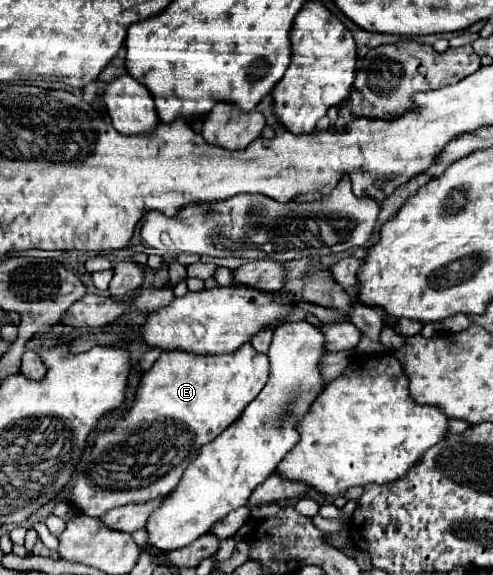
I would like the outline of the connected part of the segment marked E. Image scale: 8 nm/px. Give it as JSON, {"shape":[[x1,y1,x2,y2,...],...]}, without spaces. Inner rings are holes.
{"shape":[[250,343,240,347,240,351,222,355,198,355,184,349,162,351,152,369,144,373,136,401,126,413,124,421,118,421,114,425,114,433,102,433,96,439,92,455,86,459,86,463,82,463,82,469,76,471,78,479,72,489,72,497,68,495,68,503,78,507,86,515,102,517,114,507,142,503,174,491,186,467,200,453,200,447,216,439,242,415,244,407,252,399,256,399,258,391,268,381,268,367,268,355,258,353]]}

